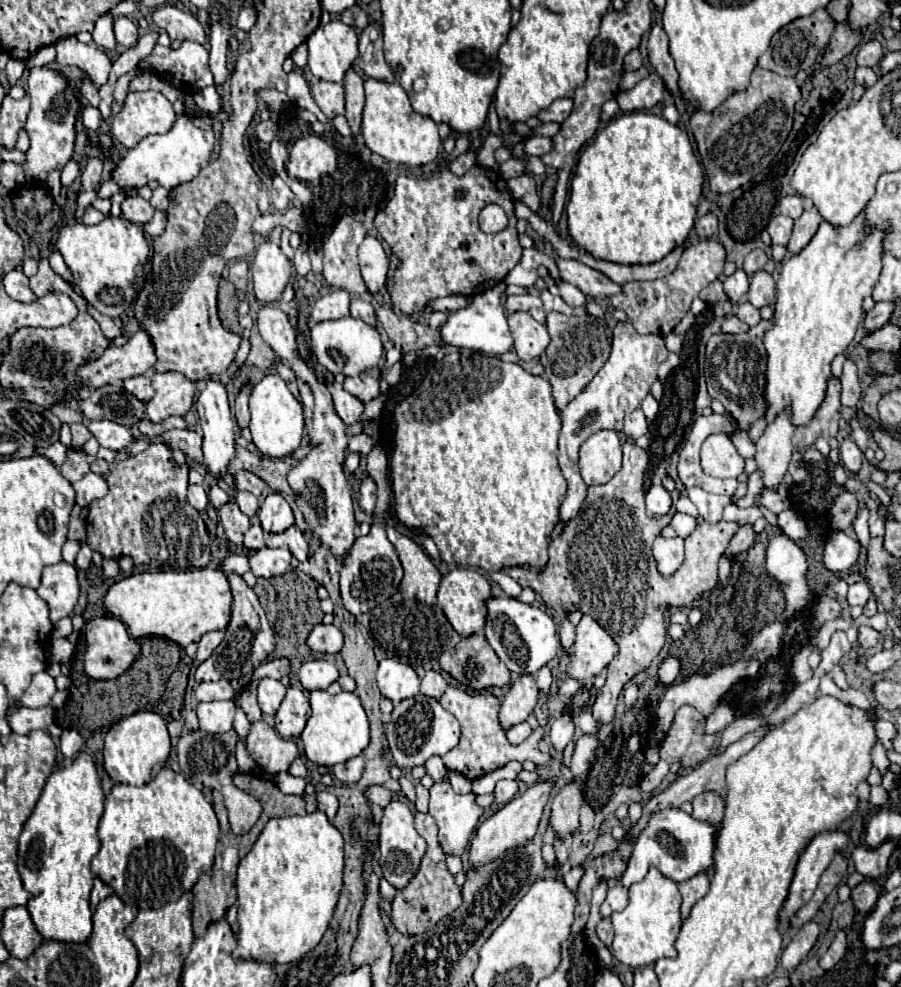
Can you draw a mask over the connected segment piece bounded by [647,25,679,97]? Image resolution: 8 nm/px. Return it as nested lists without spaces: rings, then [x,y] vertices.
[[[653,25],[651,33],[649,33],[649,43],[647,43],[647,51],[649,51],[649,63],[651,67],[663,77],[665,81],[665,87],[671,95],[679,95],[679,75],[677,75],[677,69],[675,69],[675,63],[669,55],[669,49],[667,49],[667,35],[663,31],[661,25]]]

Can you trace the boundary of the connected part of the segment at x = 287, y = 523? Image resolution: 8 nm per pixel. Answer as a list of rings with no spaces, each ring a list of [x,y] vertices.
[[[271,493],[265,497],[259,509],[259,521],[263,531],[267,533],[283,533],[295,523],[289,503],[279,493]]]

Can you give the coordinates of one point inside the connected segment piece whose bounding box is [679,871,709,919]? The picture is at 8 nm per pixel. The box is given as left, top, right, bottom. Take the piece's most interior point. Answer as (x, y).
(692, 890)

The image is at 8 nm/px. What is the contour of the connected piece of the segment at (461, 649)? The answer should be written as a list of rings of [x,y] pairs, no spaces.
[[[475,633],[469,637],[463,637],[457,647],[453,647],[453,651],[445,651],[439,657],[439,665],[445,673],[449,673],[457,683],[465,685],[471,691],[483,691],[483,689],[491,689],[491,687],[505,687],[511,681],[511,673],[505,667],[505,663],[501,663],[501,659],[497,659],[497,653],[489,647],[489,641],[485,639],[485,635]]]

